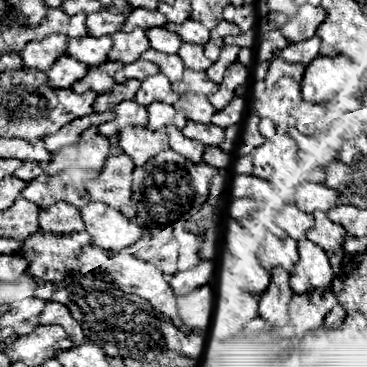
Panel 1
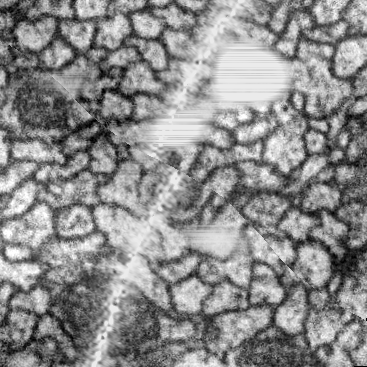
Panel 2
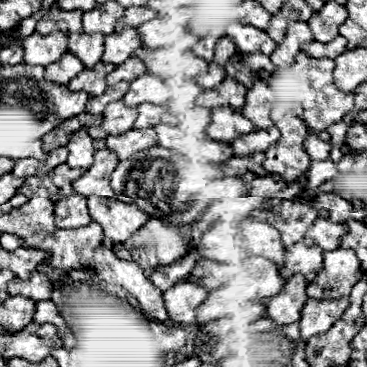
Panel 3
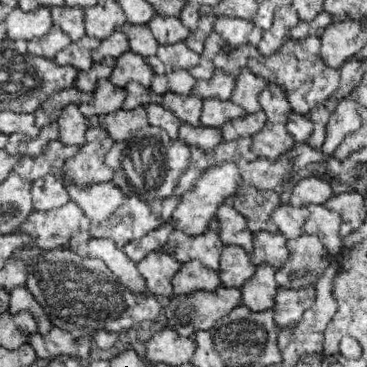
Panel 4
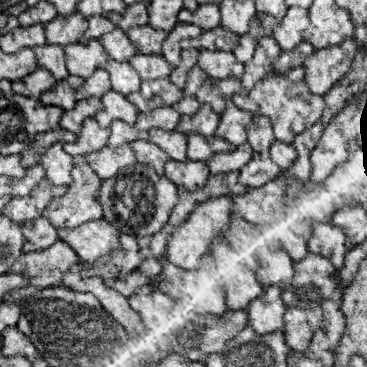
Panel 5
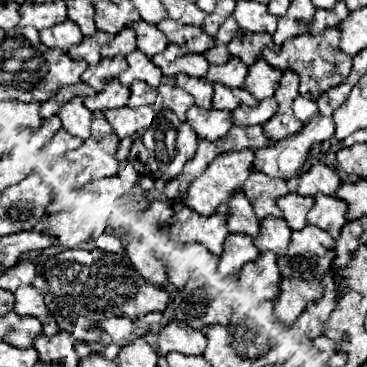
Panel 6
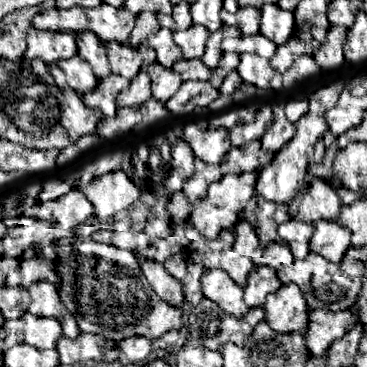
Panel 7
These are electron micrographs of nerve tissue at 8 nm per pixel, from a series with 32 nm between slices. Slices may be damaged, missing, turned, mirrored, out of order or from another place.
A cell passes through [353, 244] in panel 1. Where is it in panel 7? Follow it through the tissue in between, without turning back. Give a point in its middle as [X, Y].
[361, 220]

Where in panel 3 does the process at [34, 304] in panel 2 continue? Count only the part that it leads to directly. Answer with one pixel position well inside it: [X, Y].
[38, 289]

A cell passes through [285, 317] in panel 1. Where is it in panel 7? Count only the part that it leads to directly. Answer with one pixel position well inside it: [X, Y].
[287, 312]

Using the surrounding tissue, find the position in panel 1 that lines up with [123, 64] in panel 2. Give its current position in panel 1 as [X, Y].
[141, 76]

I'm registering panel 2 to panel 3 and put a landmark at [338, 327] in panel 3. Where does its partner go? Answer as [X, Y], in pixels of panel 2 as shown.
[341, 340]

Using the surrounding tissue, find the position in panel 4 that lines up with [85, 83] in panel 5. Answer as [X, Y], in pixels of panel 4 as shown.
[102, 45]

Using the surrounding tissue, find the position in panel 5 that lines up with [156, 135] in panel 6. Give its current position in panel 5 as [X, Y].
[135, 193]

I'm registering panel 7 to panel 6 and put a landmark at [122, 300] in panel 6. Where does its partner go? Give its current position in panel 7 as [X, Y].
[138, 319]

